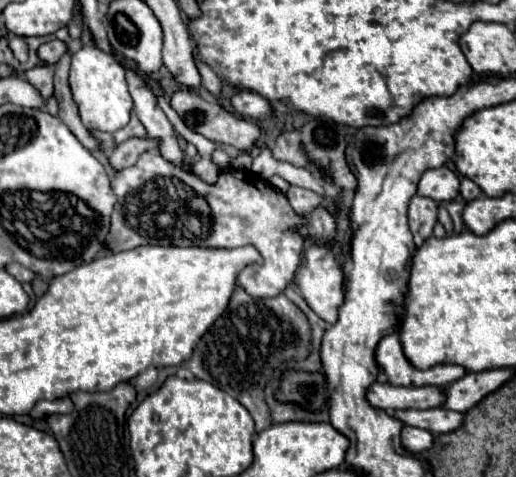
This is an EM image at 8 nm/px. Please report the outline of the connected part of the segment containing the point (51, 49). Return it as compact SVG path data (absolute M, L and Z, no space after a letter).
M53 39L53 41L43 43L43 45L39 47L37 53L39 53L39 57L41 57L43 63L47 63L47 65L55 65L55 63L61 59L63 51L67 51L67 43L61 41L61 39Z

